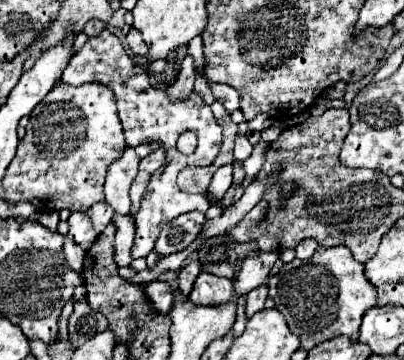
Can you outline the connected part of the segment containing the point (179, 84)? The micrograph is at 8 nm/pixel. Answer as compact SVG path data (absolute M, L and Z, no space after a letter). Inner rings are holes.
M188 54L184 60L182 60L182 66L180 66L180 74L176 78L176 82L172 86L168 86L168 94L172 94L172 98L184 98L190 94L194 86L194 58Z

